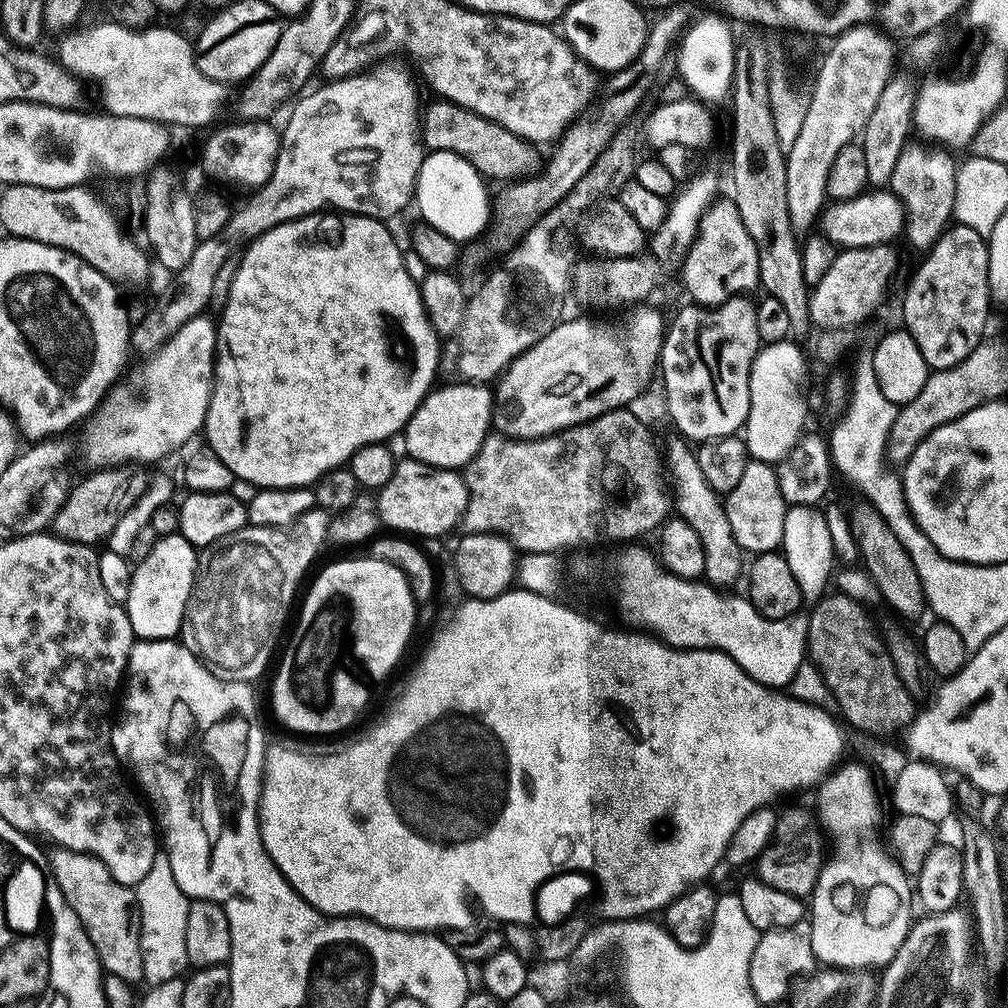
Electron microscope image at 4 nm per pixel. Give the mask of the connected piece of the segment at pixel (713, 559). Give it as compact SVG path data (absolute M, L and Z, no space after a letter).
M672 434L668 440L668 449L662 452L662 456L663 459L664 456L668 459L666 476L670 481L670 496L674 501L675 515L685 520L698 533L698 539L702 541L702 550L706 550L703 579L721 590L727 589L727 584L734 583L739 576L741 579L746 568L746 553L738 546L734 530L730 530L730 518L726 518L721 493L715 492L710 482L706 482L706 477L702 475L702 469L696 461L695 451L683 436Z

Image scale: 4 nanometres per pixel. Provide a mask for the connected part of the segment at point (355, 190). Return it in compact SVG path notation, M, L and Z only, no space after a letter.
M369 70L358 76L347 76L341 80L330 80L321 83L321 88L313 90L309 96L301 95L299 99L292 105L292 113L288 116L284 128L280 132L280 149L278 150L278 158L274 162L274 174L270 174L270 178L260 188L255 189L251 193L252 197L245 202L239 209L233 211L232 217L226 222L226 226L222 226L222 230L218 230L218 234L214 234L214 238L206 238L197 243L194 254L190 254L190 262L186 262L186 266L182 266L180 272L175 273L171 277L172 285L161 294L156 300L156 305L141 318L132 324L132 342L131 347L136 348L140 352L152 354L160 349L170 338L174 338L174 334L178 334L178 330L182 330L182 326L186 322L190 322L190 318L201 315L212 303L212 291L214 290L214 277L218 275L218 269L222 267L222 262L226 262L226 257L235 252L240 252L245 246L258 239L262 234L266 234L266 230L274 230L274 226L282 226L282 222L290 222L297 220L303 216L313 216L315 212L325 210L335 210L340 214L351 214L354 216L369 216L375 220L391 221L391 216L396 216L404 207L413 203L416 194L416 179L419 176L419 168L426 155L426 149L420 139L420 120L422 118L422 104L416 101L416 88L404 76L395 76L392 72L376 72L380 70Z

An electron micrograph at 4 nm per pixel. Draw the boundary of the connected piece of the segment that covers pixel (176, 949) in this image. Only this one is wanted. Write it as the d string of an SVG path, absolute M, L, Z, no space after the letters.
M158 852L149 873L142 878L142 882L135 885L137 913L140 917L140 945L142 946L143 981L149 986L156 986L162 982L181 977L182 970L187 969L188 955L186 954L186 914L190 903L178 882L174 879L174 872L170 867L169 858L163 852Z

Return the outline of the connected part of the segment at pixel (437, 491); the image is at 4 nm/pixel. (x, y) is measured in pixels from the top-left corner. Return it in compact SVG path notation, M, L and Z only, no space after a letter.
M404 458L397 463L390 482L386 482L386 486L379 489L380 522L385 529L391 530L396 534L407 534L412 538L444 536L455 524L457 527L463 521L467 501L466 482L459 471L450 468L435 468L426 462Z

